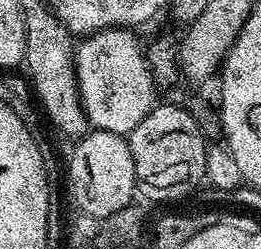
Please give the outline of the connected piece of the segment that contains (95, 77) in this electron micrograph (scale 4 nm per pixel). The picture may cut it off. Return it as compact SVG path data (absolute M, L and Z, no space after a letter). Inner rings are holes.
M126 27L103 30L84 37L76 47L75 77L88 123L114 134L128 135L156 105L157 89L145 58L144 47Z

